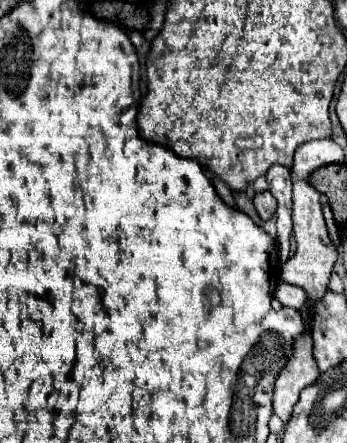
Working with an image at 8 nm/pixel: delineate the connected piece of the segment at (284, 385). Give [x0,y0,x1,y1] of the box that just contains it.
[272,325,320,423]

